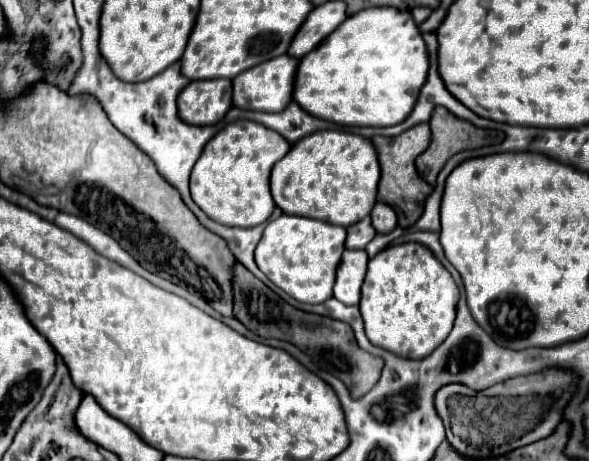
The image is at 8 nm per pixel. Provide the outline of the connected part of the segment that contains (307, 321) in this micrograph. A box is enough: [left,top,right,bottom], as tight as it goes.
[232,262,384,398]

